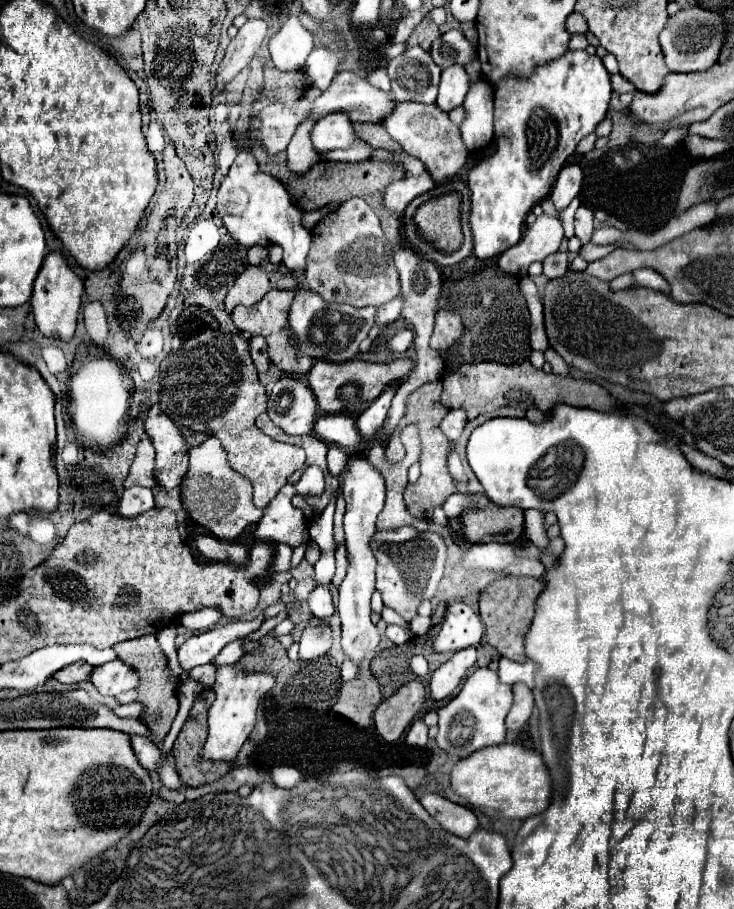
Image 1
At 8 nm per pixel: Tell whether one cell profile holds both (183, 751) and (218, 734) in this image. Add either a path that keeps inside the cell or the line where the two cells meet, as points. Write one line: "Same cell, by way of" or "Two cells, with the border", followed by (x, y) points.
Two cells, with the border (208, 722), (209, 730), (206, 741), (200, 750), (200, 758), (205, 761), (229, 763), (231, 767)

